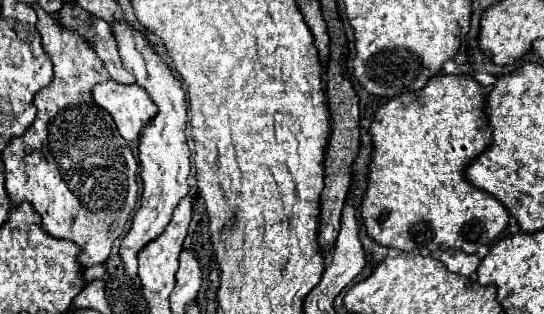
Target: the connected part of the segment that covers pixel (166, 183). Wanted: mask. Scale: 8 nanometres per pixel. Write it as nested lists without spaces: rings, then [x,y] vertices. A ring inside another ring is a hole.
[[[114,21],[112,29],[120,47],[120,59],[124,67],[136,77],[136,83],[148,91],[150,99],[158,107],[158,113],[140,131],[138,157],[140,157],[140,175],[142,175],[142,199],[140,199],[140,209],[134,213],[132,227],[120,245],[120,257],[126,267],[126,273],[134,279],[134,285],[140,287],[140,279],[136,275],[138,249],[142,249],[142,245],[150,243],[154,237],[158,237],[164,231],[164,227],[172,217],[174,207],[182,197],[188,195],[190,151],[184,135],[188,117],[186,117],[186,101],[184,101],[182,85],[166,65],[164,57],[156,51],[156,45],[152,45],[142,31],[136,31],[126,21]]]

